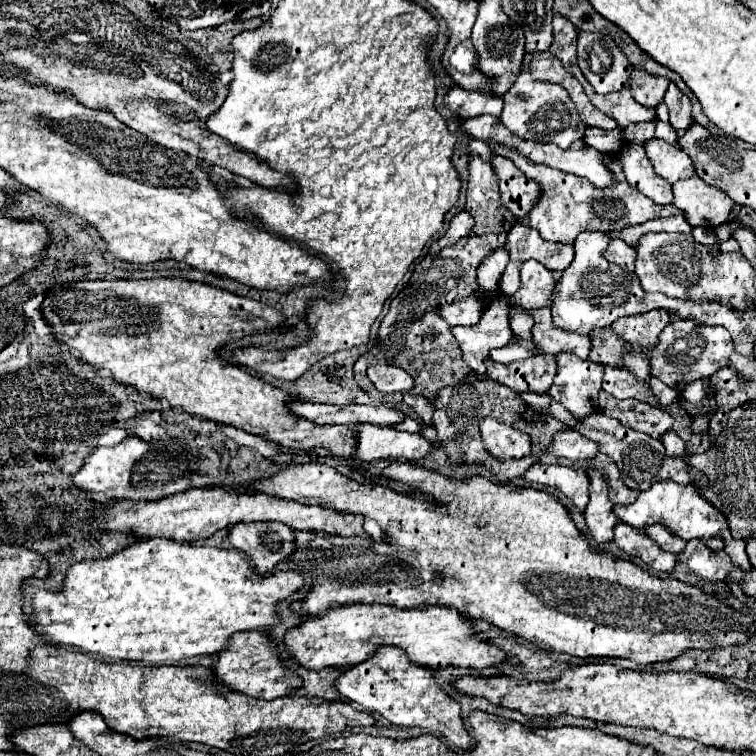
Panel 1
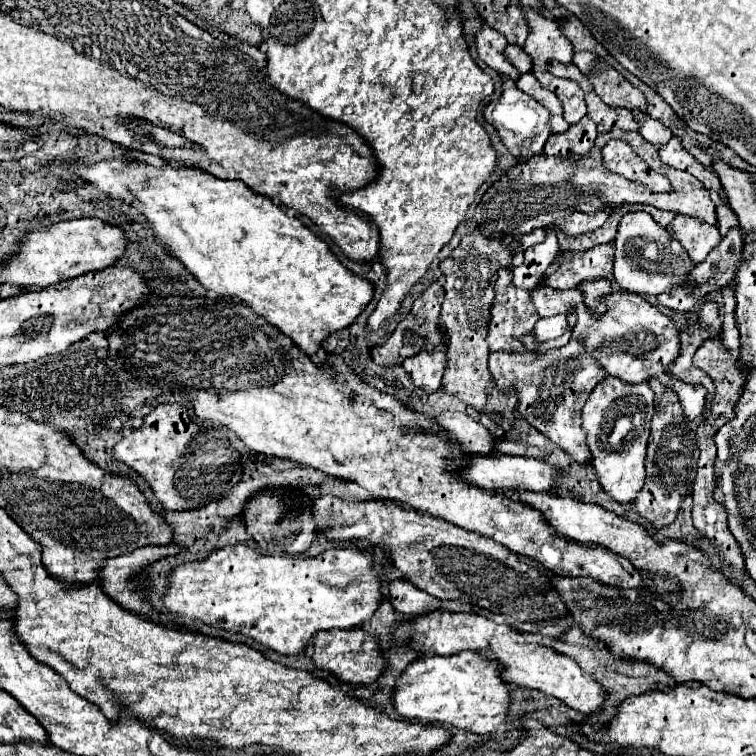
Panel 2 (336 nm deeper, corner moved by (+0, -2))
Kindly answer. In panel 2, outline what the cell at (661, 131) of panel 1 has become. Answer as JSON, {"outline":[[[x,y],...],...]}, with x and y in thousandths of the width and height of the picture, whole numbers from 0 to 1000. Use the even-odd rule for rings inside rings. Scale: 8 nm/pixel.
{"outline":[[[946,251],[940,254],[940,263],[947,270],[947,278],[950,283],[950,303],[954,312],[959,312],[970,299],[978,298],[975,286],[970,278],[955,265],[954,259],[946,254]]]}

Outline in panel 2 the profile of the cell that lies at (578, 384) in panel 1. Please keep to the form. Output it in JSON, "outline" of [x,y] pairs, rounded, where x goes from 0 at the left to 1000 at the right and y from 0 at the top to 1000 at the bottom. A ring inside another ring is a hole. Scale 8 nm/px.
{"outline":[[[731,418],[731,421],[713,421],[710,431],[705,434],[705,442],[713,452],[726,447],[739,447],[750,439],[750,421],[747,418]]]}

